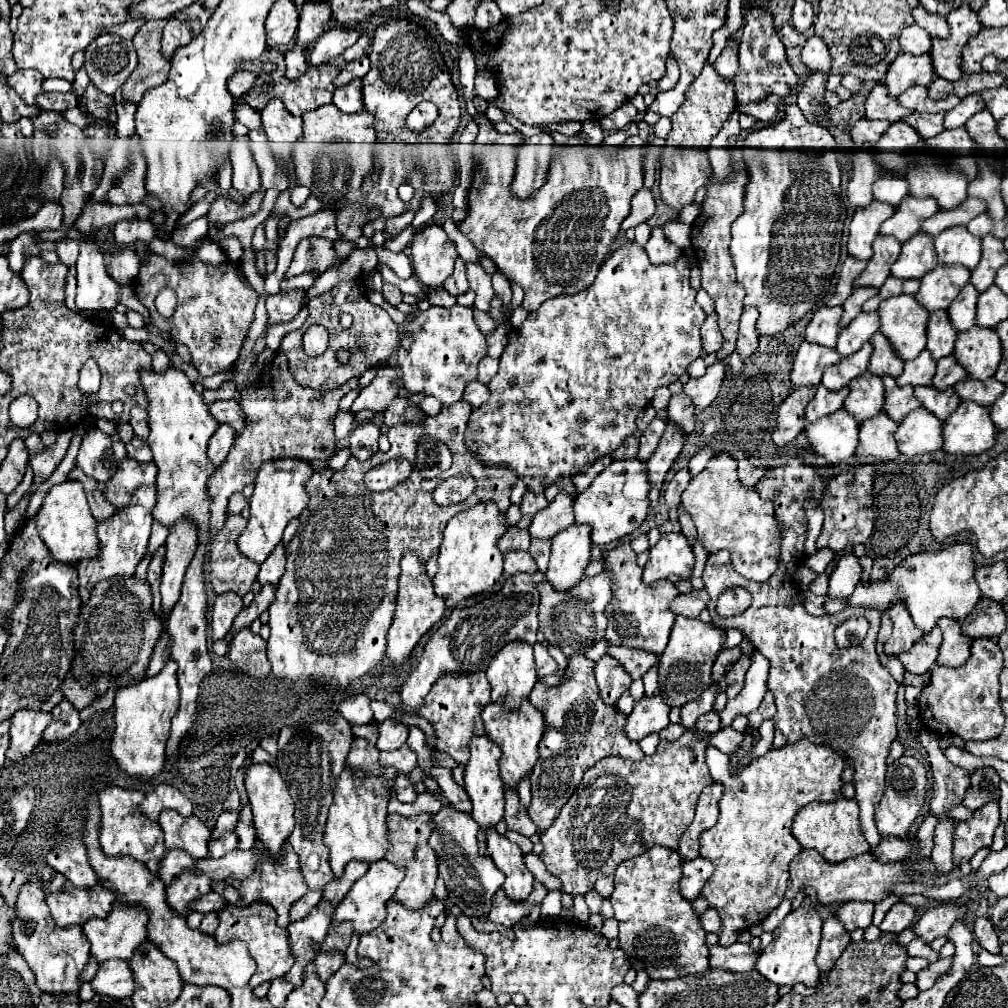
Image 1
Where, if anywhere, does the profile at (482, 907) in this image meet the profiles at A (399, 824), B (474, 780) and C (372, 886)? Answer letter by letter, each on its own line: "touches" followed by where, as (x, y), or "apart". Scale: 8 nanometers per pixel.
A: touches (431, 846)
B: touches (476, 835)
C: apart

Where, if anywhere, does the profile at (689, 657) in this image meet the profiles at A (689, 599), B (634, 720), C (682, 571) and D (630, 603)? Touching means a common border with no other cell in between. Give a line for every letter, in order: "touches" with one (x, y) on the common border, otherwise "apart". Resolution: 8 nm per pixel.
A: touches (686, 617)
B: touches (665, 700)
C: apart
D: touches (669, 636)

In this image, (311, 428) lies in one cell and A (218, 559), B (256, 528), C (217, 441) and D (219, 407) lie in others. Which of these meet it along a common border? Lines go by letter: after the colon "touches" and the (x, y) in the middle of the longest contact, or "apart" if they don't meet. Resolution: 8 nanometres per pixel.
A: touches (222, 527)
B: touches (278, 459)
C: touches (228, 452)
D: touches (243, 415)

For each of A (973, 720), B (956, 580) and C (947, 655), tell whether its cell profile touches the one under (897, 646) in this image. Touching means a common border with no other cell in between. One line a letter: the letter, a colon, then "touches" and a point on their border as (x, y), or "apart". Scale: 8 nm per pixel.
A: apart
B: touches (909, 614)
C: apart

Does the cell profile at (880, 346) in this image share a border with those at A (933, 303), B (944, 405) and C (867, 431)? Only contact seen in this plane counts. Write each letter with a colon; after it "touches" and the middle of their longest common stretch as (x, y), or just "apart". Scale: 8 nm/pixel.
A: apart
B: apart
C: apart

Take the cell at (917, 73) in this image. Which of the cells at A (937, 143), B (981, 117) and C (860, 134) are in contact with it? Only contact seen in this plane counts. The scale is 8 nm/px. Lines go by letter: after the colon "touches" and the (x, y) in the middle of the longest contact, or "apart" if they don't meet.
A: apart
B: apart
C: apart

